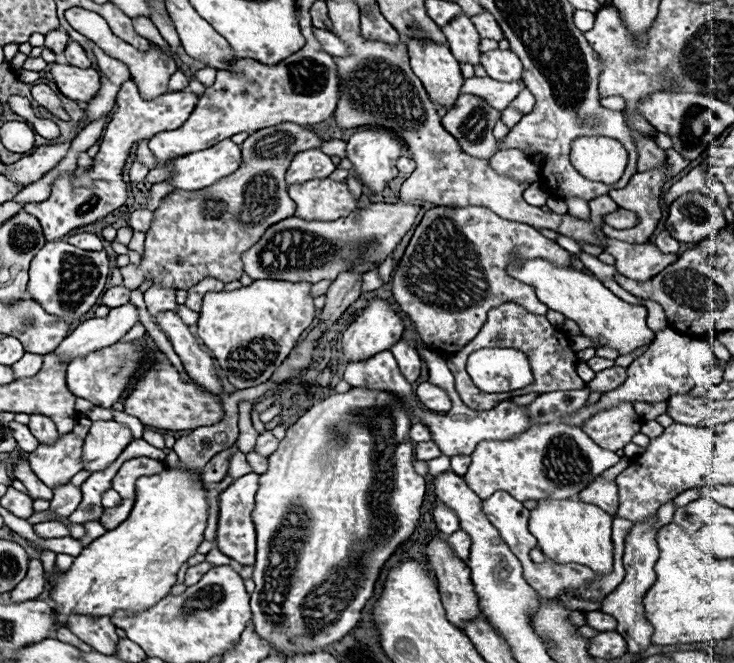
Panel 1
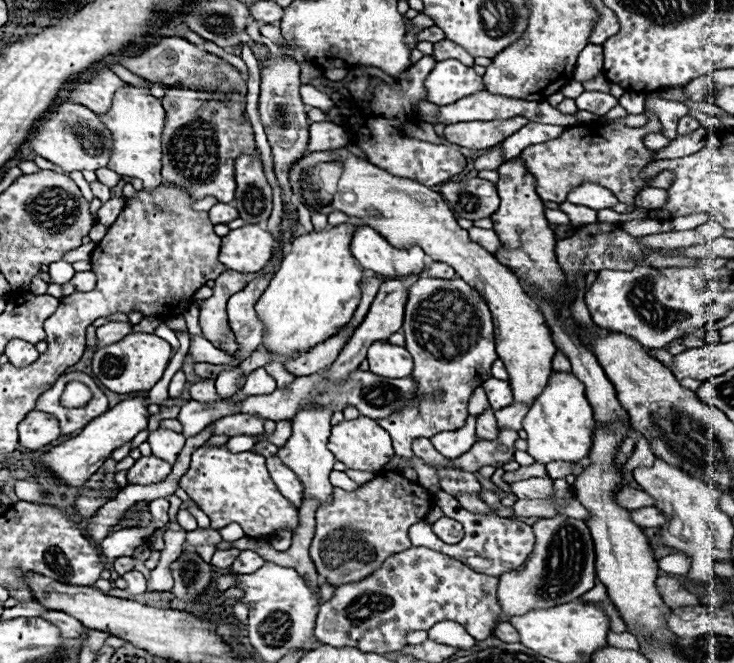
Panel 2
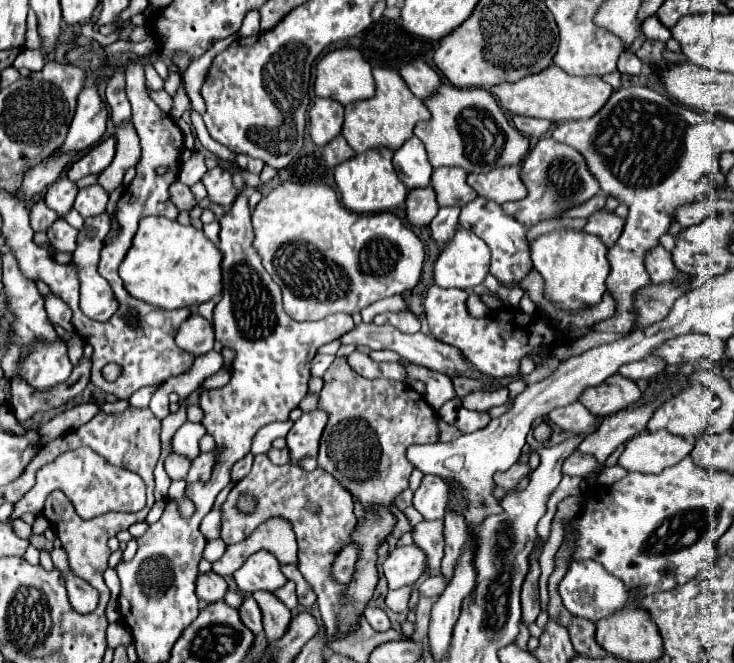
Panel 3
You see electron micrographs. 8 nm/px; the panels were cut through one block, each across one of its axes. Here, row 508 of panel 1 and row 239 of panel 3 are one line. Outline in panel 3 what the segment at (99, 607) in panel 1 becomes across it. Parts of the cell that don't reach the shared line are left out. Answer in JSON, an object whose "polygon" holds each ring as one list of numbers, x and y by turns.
{"polygon":[[146,216,140,220,140,228,132,240,126,258,120,264,120,278,124,280,124,288,156,308,176,310,176,308,196,308,198,304,218,296,222,292,222,252,216,244,212,244,202,230,194,230,192,226,182,226,176,220,164,216]]}

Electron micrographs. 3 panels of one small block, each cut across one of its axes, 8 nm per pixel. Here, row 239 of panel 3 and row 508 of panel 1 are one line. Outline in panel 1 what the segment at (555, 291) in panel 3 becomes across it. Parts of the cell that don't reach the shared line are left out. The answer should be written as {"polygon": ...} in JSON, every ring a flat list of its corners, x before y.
{"polygon":[[542,500,530,516,530,532,548,560,556,564,582,564,596,574,608,574,612,570,614,542,610,526,612,518,606,512,580,500]]}

